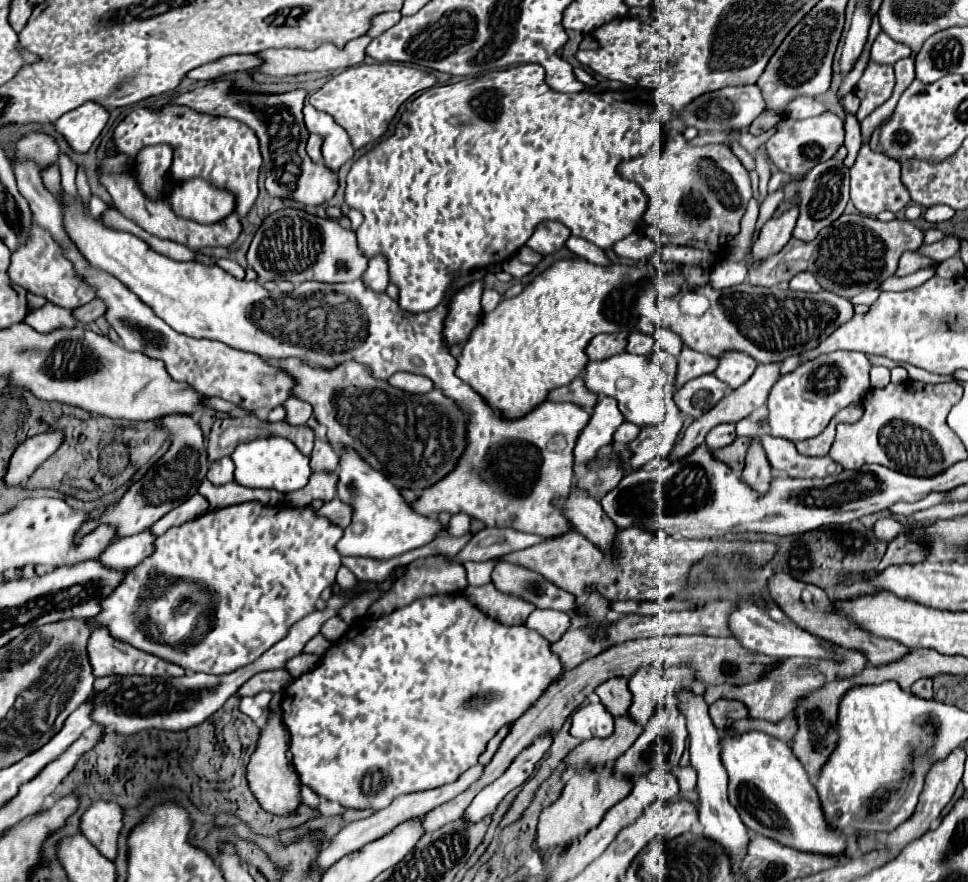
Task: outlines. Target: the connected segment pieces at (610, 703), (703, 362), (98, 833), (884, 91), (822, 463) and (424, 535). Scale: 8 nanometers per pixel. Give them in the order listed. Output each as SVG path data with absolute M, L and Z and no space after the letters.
M609 679L603 685L597 687L595 691L601 697L601 703L607 707L607 711L613 717L625 717L629 713L629 705L633 701L629 689L627 689L627 679Z
M689 347L681 349L679 363L677 363L677 377L675 377L675 387L683 387L687 381L701 377L705 373L713 373L717 367L717 359L709 357L705 353L693 351Z
M95 801L81 817L81 833L107 857L115 859L121 829L121 807L115 801Z
M869 63L863 77L855 85L853 93L861 99L861 107L857 111L857 119L863 121L869 113L873 113L879 105L883 105L895 87L895 75L891 65L875 65Z
M759 427L755 435L759 435L771 465L775 469L785 471L789 477L827 477L827 475L835 475L843 471L843 467L831 457L827 455L825 457L803 457L797 453L793 441L771 437Z
M339 447L337 453L337 495L343 503L349 503L353 507L353 519L345 527L345 533L337 543L337 551L341 555L389 559L429 543L435 537L435 533L443 527L439 521L415 513L399 495L399 489L391 485L383 473L375 471L369 463L365 463L357 451L349 447Z

